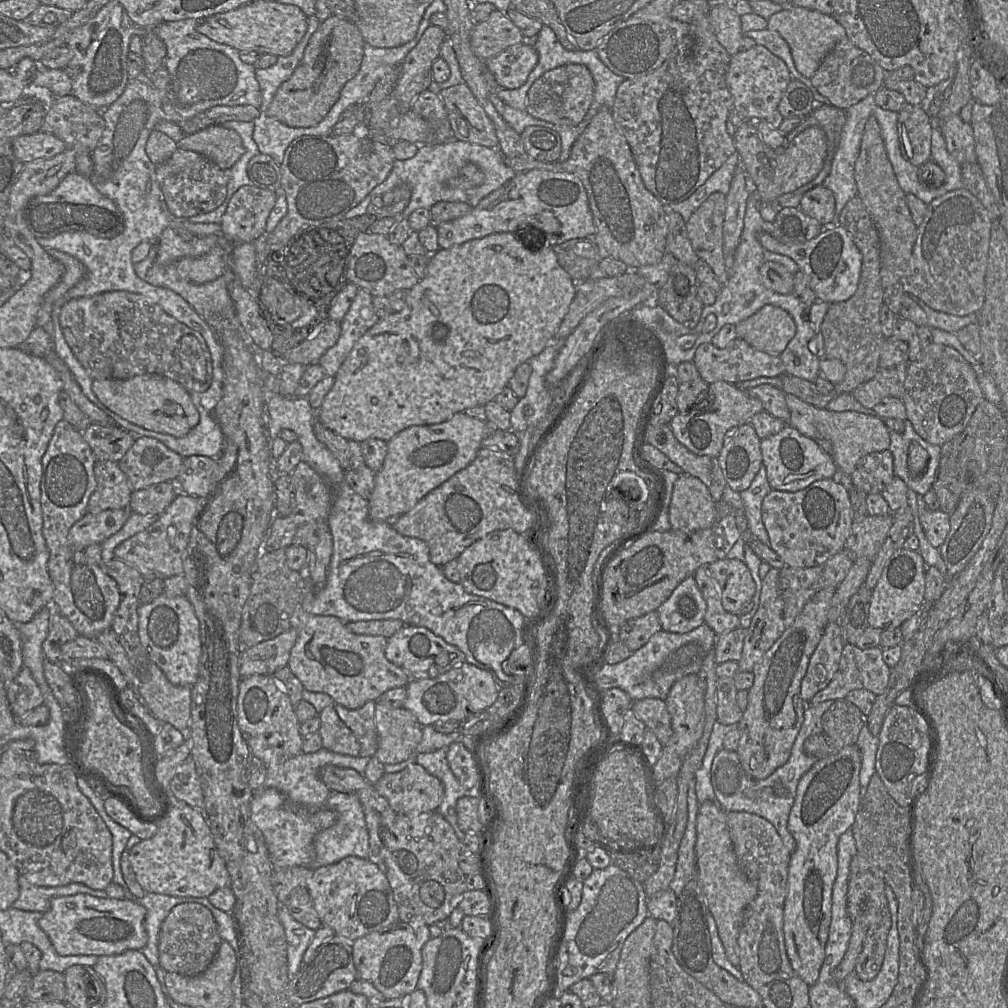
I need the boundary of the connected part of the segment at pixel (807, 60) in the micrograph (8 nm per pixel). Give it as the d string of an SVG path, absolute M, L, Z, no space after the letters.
M785 6L767 19L767 29L778 32L788 43L797 70L811 79L826 55L847 38L845 28L832 16L803 7Z

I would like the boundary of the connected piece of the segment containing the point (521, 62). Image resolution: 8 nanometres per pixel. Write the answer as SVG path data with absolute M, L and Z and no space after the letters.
M524 41L484 61L499 88L516 89L527 80L538 63L538 52L532 44Z

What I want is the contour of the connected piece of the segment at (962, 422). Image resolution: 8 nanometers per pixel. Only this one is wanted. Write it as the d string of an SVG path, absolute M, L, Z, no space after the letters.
M932 343L917 359L908 362L901 400L915 432L925 441L943 445L967 426L978 404L984 399L975 371L954 348Z

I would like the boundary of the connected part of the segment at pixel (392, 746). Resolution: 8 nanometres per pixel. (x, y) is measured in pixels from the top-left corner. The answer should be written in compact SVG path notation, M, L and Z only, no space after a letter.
M375 701L375 725L378 735L376 757L385 764L405 761L416 750L423 726L405 707L393 708Z

